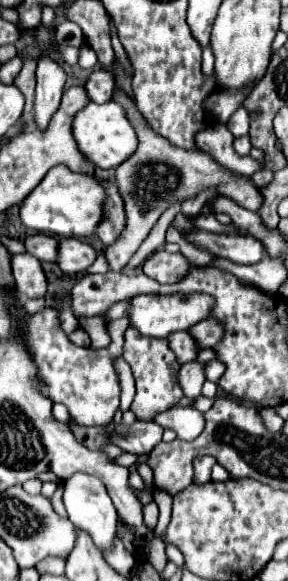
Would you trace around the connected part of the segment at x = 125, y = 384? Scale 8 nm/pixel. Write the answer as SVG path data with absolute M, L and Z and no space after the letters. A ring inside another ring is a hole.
M122 357L116 361L116 369L120 375L120 385L122 385L122 403L120 409L126 411L134 399L134 381L132 381L132 371L128 369L128 363L122 361Z

